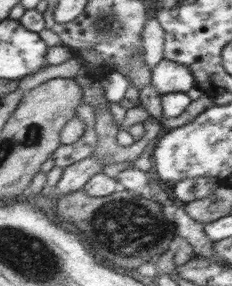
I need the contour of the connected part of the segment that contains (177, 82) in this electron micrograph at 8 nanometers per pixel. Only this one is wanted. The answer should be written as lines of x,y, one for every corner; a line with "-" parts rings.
163,59
156,64
151,74
151,84
160,95
174,92
188,92
195,87
190,68
181,63

